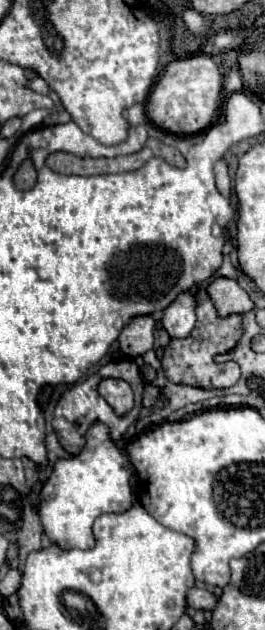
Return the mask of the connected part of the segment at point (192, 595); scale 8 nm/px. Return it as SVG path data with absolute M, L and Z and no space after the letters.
M191 588L185 600L189 608L199 608L199 610L213 610L217 604L217 596L213 592L199 590L199 588Z

